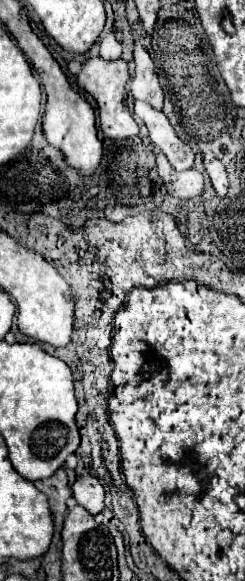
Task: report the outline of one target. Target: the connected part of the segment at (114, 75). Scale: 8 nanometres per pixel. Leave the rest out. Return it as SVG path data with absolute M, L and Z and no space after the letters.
M100 56L88 58L82 64L80 74L76 76L76 82L82 90L86 90L88 94L94 96L94 100L98 102L100 108L100 128L104 132L106 138L112 140L122 140L122 138L130 138L134 134L138 134L138 124L136 120L130 116L126 104L124 104L124 96L126 96L126 82L128 82L128 64L124 60L104 60Z

